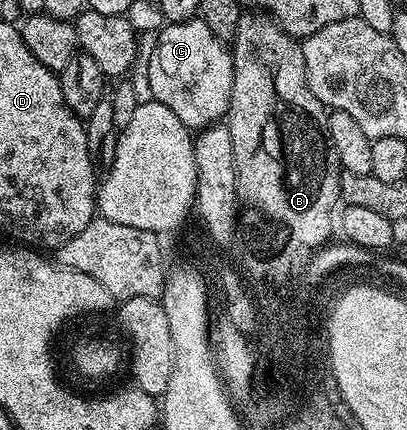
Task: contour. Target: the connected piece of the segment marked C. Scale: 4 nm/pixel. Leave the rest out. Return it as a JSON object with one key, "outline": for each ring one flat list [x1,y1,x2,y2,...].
{"outline":[[199,17,168,23,155,39,156,48,148,59,151,98,166,105,188,128,219,124,227,116,232,92,232,52,225,40,219,39]]}

